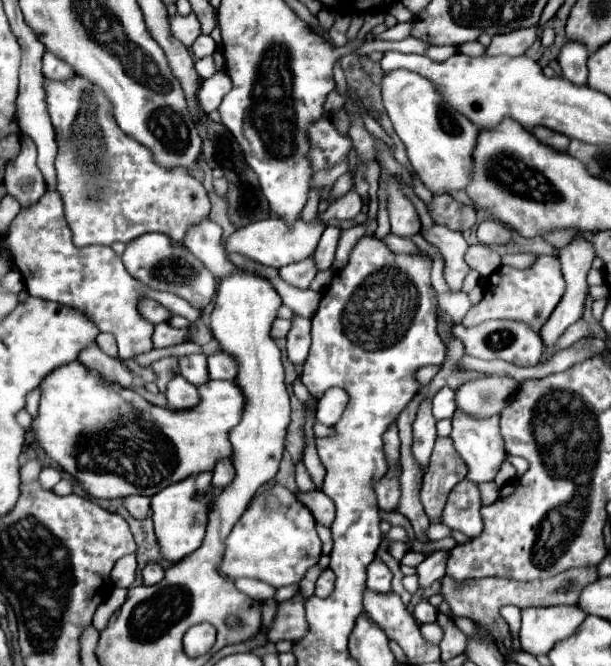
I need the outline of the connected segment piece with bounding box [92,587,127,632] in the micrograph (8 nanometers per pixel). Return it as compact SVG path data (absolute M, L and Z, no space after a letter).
M115 587L108 599L94 613L93 626L100 632L109 622L111 615L123 605L127 598L127 589Z

